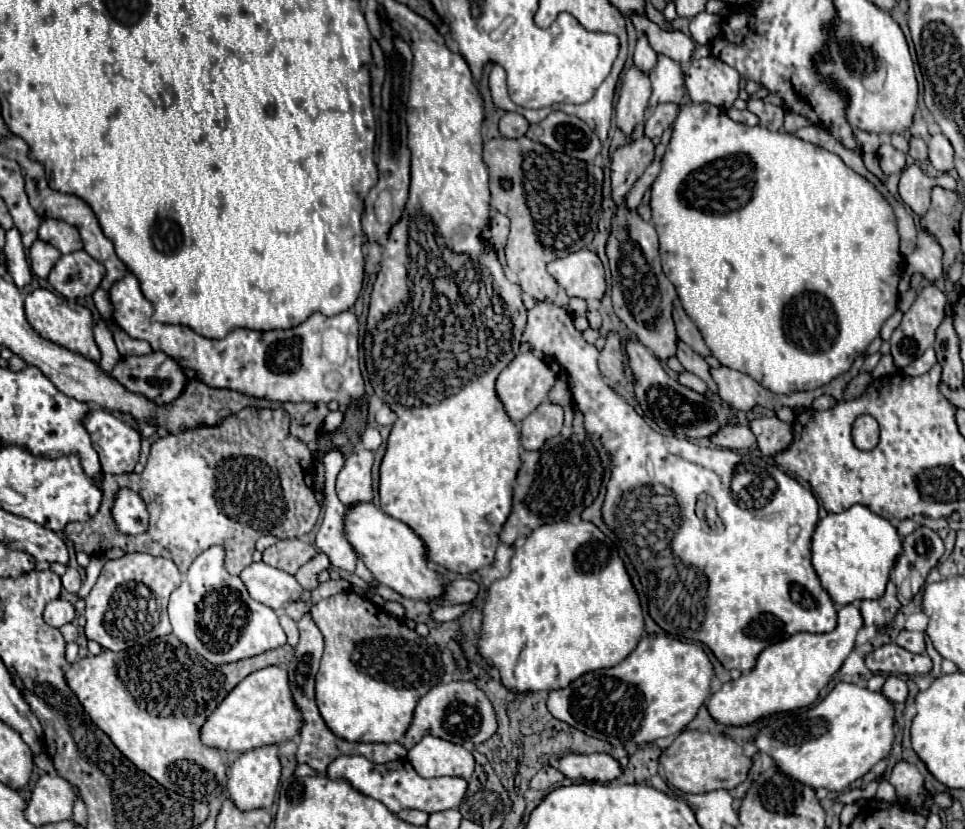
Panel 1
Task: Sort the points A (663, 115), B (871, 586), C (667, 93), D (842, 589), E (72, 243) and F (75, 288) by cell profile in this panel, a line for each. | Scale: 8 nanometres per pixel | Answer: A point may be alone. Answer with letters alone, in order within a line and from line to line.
A
B D
C
E
F

